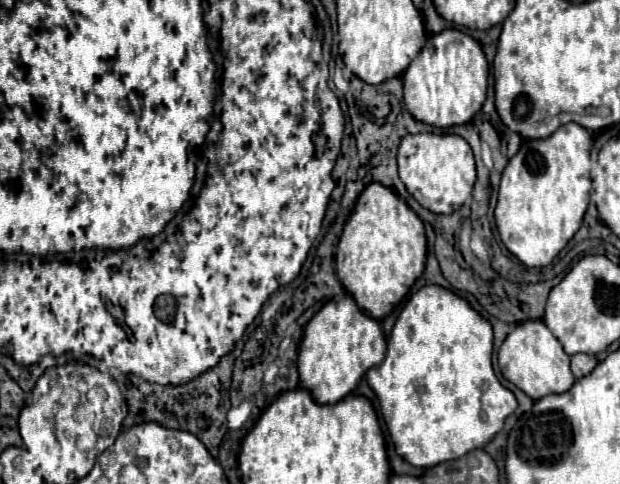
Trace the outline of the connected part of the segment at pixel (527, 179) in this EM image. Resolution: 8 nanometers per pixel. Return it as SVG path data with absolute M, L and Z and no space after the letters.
M576 122L562 124L554 134L542 140L524 140L520 150L510 158L502 172L498 204L494 210L496 226L504 246L526 266L546 266L554 260L554 256L568 244L568 240L580 228L582 216L588 208L592 188L592 174L598 168L598 160L590 165L590 146L592 134L578 126Z

